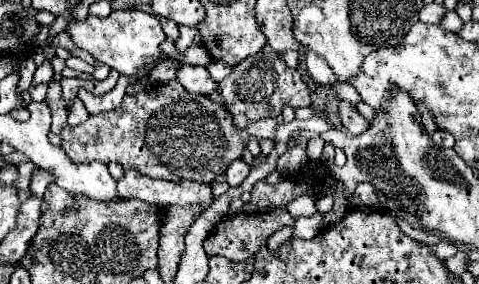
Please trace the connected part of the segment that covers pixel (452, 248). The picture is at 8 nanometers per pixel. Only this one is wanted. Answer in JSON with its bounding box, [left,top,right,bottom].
[432,241,458,259]

